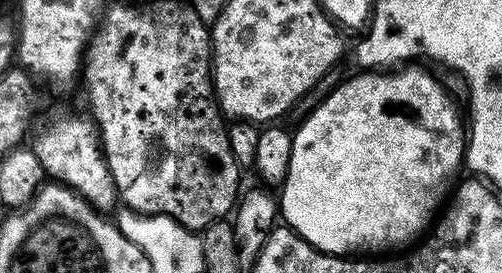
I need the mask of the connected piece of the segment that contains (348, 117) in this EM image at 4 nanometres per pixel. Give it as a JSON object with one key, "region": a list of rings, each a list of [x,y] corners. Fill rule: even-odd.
{"region":[[[401,66],[396,70],[365,70],[360,73],[362,76],[353,76],[350,80],[342,79],[337,87],[324,97],[325,101],[295,128],[291,162],[285,175],[287,182],[282,183],[279,188],[279,212],[283,218],[285,215],[284,223],[288,227],[298,232],[310,246],[318,248],[320,252],[348,257],[350,254],[385,254],[388,253],[385,252],[388,248],[404,249],[401,248],[404,244],[412,245],[422,239],[423,233],[434,223],[439,209],[446,203],[458,179],[457,171],[463,168],[467,140],[463,135],[463,124],[457,121],[452,106],[444,100],[445,92],[441,89],[440,82],[427,69],[417,67],[421,66]]]}

